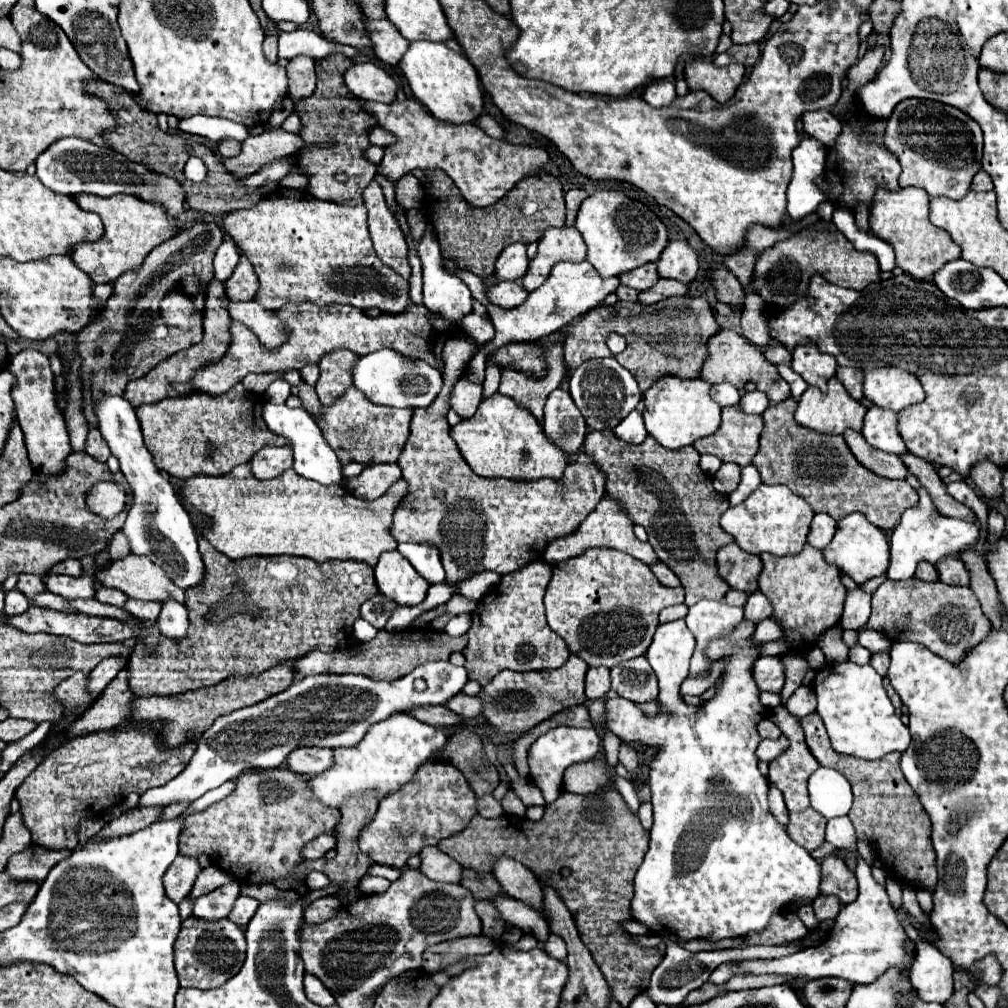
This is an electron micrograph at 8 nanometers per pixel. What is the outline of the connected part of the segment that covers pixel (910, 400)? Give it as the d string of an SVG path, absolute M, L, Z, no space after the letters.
M882 367L866 371L864 395L878 407L902 411L914 403L924 401L926 393L920 381L906 369Z

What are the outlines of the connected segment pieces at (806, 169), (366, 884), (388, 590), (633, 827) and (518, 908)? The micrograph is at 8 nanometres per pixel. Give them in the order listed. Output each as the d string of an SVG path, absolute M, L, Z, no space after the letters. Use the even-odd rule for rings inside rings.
M804 137L792 151L792 159L794 177L788 187L788 215L792 221L800 221L822 203L822 193L814 179L824 173L826 147L814 137Z
M364 877L362 881L360 881L360 891L364 893L364 895L372 895L372 893L384 893L384 891L388 891L388 887L390 887L390 881L388 879L384 879L384 877Z
M398 551L382 553L374 573L380 593L394 599L398 605L418 605L426 599L430 583L422 579L422 575L418 575L410 561L398 555Z
M606 789L606 793L600 795L598 807L592 811L584 809L584 801L586 797L562 791L554 803L546 805L546 815L540 821L520 821L520 817L512 815L496 819L474 815L464 831L442 839L438 849L462 863L462 867L480 873L492 873L500 857L512 857L528 867L540 883L560 895L614 999L622 1007L628 1007L636 995L646 991L652 971L662 961L658 949L642 949L632 943L630 935L620 927L620 923L632 919L630 899L634 895L634 875L648 851L648 833L642 829L640 819L630 813L616 789ZM588 813L602 813L604 823L592 823Z
M500 895L498 899L494 899L494 905L506 923L520 927L526 935L534 935L540 943L544 943L546 937L550 935L550 927L546 919L532 907L524 905L522 901L516 901L508 895Z

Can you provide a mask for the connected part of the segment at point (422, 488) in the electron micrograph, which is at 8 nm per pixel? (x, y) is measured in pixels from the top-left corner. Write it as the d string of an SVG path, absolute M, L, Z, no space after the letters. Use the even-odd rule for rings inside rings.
M468 335L446 343L444 387L430 407L414 411L410 437L396 461L402 469L402 477L408 479L410 491L394 513L392 535L396 541L436 545L448 583L458 583L480 571L512 573L534 559L542 559L546 545L552 539L574 533L606 491L606 475L584 451L568 463L562 481L484 479L472 473L448 435L450 425L444 413L448 411L450 387L454 387L456 379L462 375L474 349L474 339Z

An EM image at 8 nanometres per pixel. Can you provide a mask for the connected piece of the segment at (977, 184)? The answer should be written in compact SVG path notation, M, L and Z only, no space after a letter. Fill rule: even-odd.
M978 171L972 181L972 191L992 191L992 189L994 185L992 185L990 175L986 175L986 171Z

